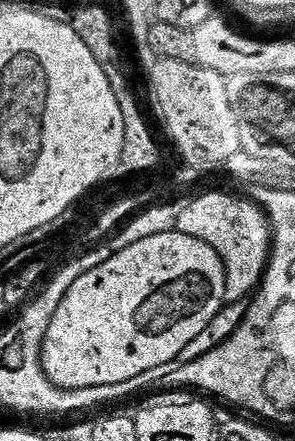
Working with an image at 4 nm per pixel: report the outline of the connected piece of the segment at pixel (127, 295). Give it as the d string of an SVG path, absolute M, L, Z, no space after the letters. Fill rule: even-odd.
M177 229L168 233L157 233L156 236L146 237L134 245L129 245L128 249L116 253L109 257L102 265L97 265L91 272L84 273L68 289L59 309L52 319L52 325L46 335L46 340L42 348L42 367L46 370L46 376L58 387L63 387L71 391L72 389L92 389L93 387L103 387L104 385L120 385L124 381L132 381L132 377L140 377L140 373L148 373L149 370L156 369L157 366L166 365L183 351L222 311L226 300L226 267L222 263L216 249L205 244L204 241L197 240L196 237L186 236Z

